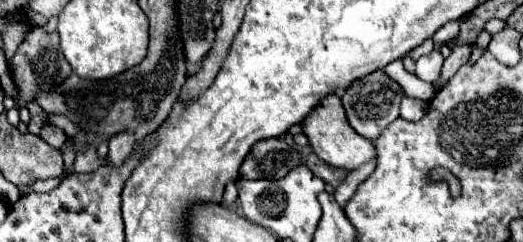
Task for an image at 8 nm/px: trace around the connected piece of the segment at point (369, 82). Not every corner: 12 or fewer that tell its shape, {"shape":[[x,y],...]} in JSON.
{"shape":[[385,70],[349,84],[341,100],[357,132],[357,108],[399,108],[401,86]]}

